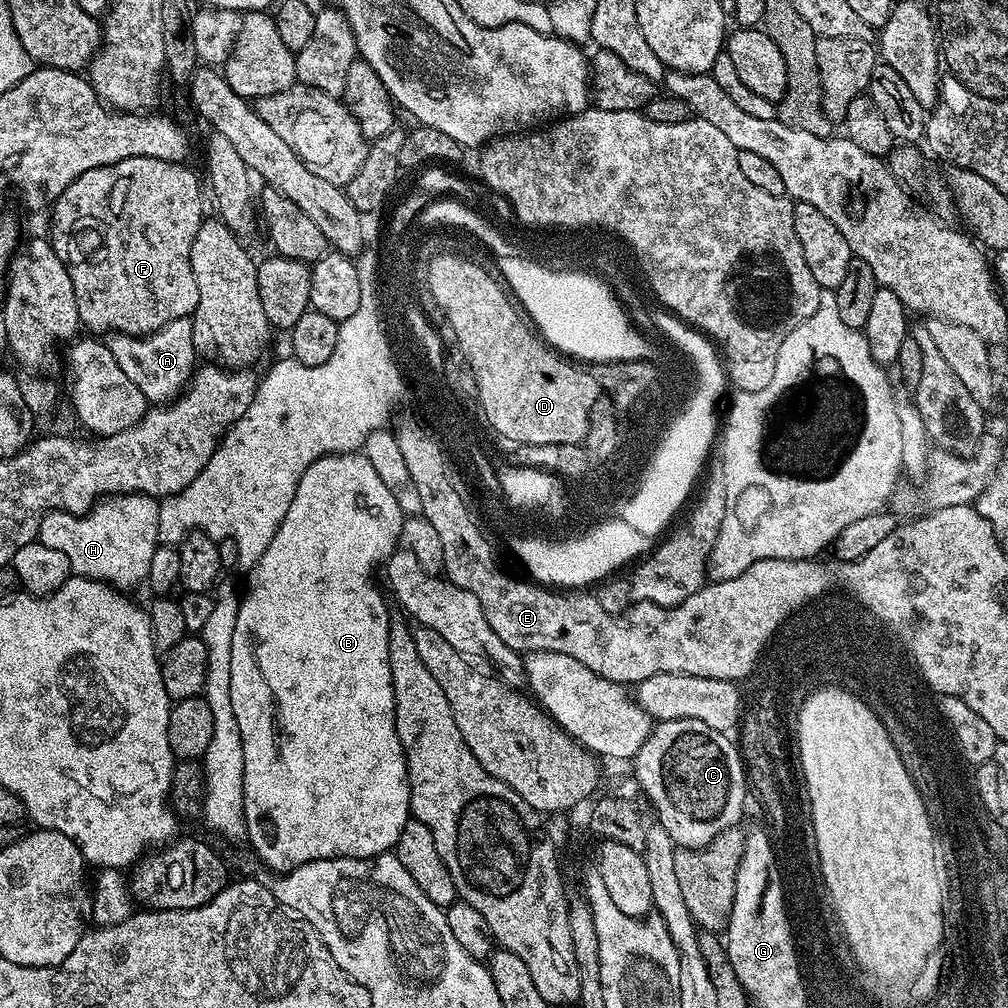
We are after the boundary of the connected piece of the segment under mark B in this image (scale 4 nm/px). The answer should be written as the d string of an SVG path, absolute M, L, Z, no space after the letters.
M337 452L320 456L302 474L294 490L294 498L274 538L270 538L270 546L266 546L266 554L262 554L262 558L251 565L248 585L243 585L238 622L234 622L234 643L230 645L230 706L234 706L234 718L242 734L242 794L248 827L247 843L252 844L257 858L265 864L261 865L273 873L289 872L306 862L331 860L333 856L353 856L367 860L383 852L392 852L402 834L402 826L406 826L410 819L412 807L408 789L408 763L396 733L394 686L388 661L390 608L384 605L384 596L372 581L376 567L379 564L381 567L397 551L405 519L403 510L398 506L398 498L386 490L386 482L378 478L374 466L370 466L363 454Z

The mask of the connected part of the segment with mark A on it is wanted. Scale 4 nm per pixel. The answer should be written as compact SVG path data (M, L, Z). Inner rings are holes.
M187 316L170 322L165 328L152 332L149 336L121 336L112 334L106 343L110 354L114 354L114 362L122 366L126 378L142 390L149 405L167 404L183 393L197 367L197 345L192 342L192 322Z

